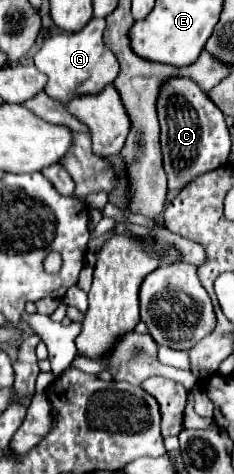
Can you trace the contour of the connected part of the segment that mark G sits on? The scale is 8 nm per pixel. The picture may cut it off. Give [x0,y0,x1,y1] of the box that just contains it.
[34,18,118,104]

